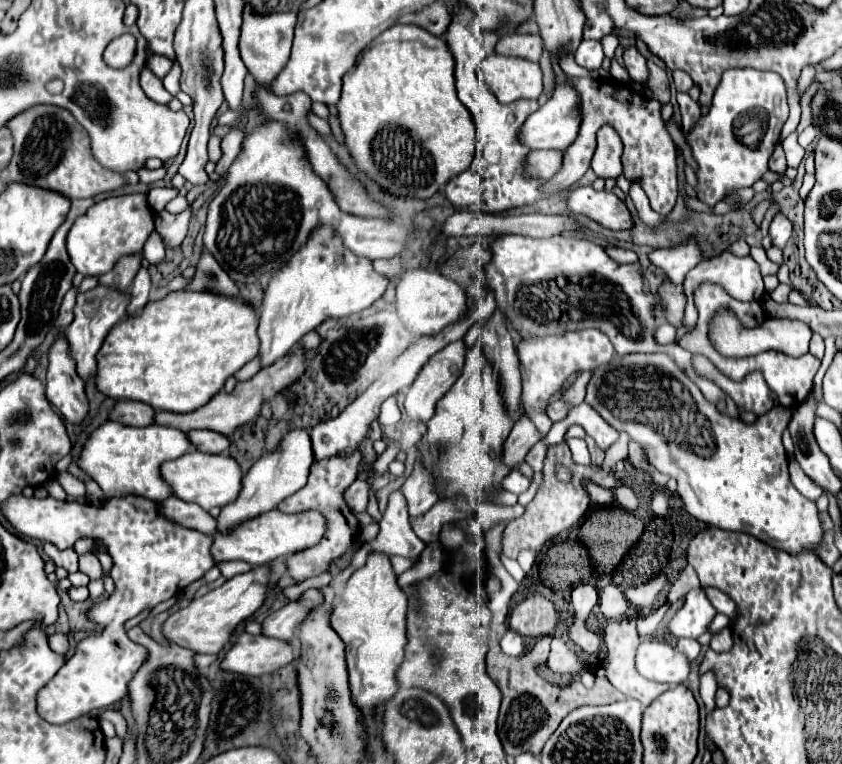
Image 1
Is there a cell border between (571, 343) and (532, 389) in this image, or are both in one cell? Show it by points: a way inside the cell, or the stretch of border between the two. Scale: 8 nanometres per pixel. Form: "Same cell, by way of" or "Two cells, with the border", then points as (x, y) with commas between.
Same cell, by way of (546, 370), (533, 389)

